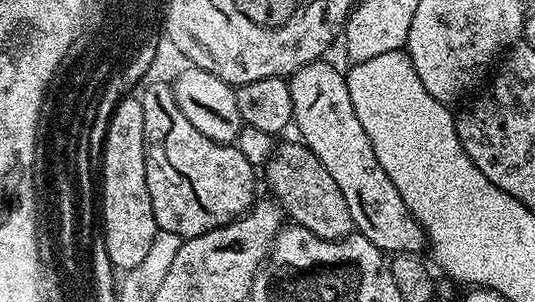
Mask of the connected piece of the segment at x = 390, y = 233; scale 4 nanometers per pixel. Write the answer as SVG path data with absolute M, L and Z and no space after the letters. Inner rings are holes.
M321 58L302 66L288 80L290 100L294 102L294 128L304 135L302 143L316 155L318 162L330 170L330 178L338 182L338 190L342 190L342 198L346 198L346 207L350 210L353 229L359 235L374 242L385 254L423 253L424 228L410 214L406 202L402 202L402 194L390 182L390 174L382 170L378 154L374 154L374 146L366 130L362 130L362 122L358 122L358 114L354 114L345 73L326 61Z

